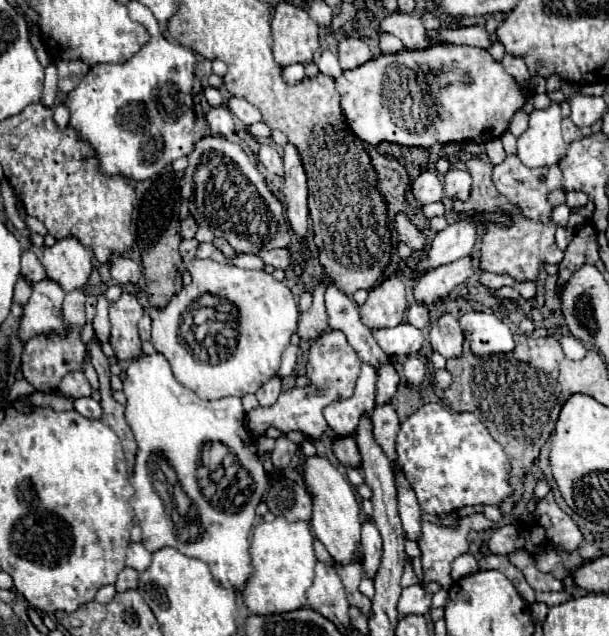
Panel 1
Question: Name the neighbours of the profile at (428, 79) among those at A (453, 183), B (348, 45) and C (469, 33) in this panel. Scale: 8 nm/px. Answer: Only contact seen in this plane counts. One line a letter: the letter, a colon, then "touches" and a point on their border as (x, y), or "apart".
A: apart
B: touches (359, 65)
C: touches (466, 45)

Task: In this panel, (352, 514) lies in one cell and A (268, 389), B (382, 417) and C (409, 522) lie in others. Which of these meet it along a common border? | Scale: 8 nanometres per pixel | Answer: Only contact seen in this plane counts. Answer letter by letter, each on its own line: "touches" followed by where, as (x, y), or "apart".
A: apart
B: apart
C: apart

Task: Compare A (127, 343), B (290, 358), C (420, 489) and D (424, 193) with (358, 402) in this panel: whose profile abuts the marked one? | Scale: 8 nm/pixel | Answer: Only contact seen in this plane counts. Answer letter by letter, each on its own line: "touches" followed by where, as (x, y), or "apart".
A: apart
B: apart
C: apart
D: apart

